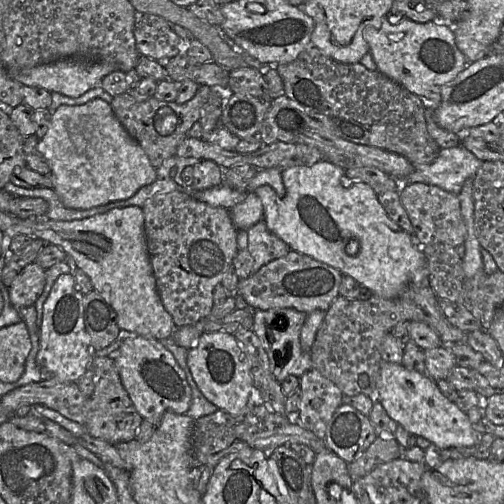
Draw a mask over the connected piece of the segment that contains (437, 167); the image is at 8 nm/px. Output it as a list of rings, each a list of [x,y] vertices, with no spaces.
[[[463,145],[440,149],[430,164],[414,165],[413,172],[400,183],[426,183],[458,195],[468,179],[474,179],[483,161]]]

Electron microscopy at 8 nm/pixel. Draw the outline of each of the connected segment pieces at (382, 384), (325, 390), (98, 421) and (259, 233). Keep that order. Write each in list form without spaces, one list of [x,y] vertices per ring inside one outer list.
[[[381,363],[376,389],[387,414],[408,432],[429,440],[440,448],[477,445],[482,433],[455,402],[446,398],[430,376],[408,370],[403,364]]]
[[[312,368],[299,378],[301,396],[294,419],[305,429],[324,439],[327,425],[342,405],[343,393],[318,370]]]
[[[107,356],[92,358],[90,369],[94,374],[94,391],[91,396],[89,416],[85,424],[87,433],[93,438],[115,446],[134,440],[143,418],[137,412],[121,383],[114,359]]]
[[[263,220],[252,226],[247,233],[247,250],[254,259],[252,275],[267,263],[281,258],[291,251],[283,240],[269,231]]]

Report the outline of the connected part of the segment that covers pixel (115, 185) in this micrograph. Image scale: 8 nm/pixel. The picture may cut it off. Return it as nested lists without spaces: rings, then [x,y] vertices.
[[[100,98],[82,105],[60,105],[51,114],[48,129],[39,139],[37,150],[50,165],[53,189],[59,200],[70,209],[86,210],[126,200],[140,188],[152,184],[157,178],[156,169],[142,147],[129,135],[113,113],[111,106]]]

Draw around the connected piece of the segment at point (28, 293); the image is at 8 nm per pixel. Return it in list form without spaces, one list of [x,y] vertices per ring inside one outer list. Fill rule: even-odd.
[[[36,262],[30,263],[17,274],[8,287],[10,301],[18,310],[34,306],[46,284],[46,270]]]

